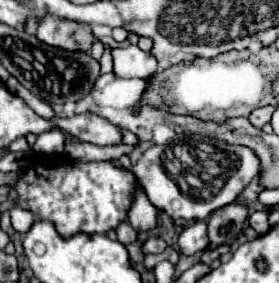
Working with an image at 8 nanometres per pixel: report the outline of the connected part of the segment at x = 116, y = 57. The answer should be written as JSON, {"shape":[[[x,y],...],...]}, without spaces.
{"shape":[[[139,46],[127,48],[111,48],[113,58],[113,74],[117,78],[147,78],[155,74],[157,60],[151,52],[139,50]]]}

